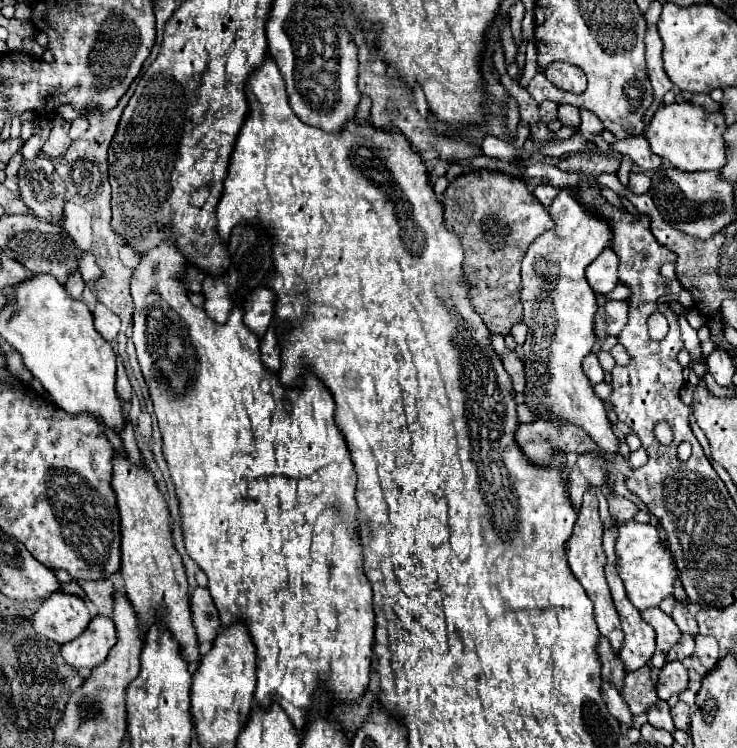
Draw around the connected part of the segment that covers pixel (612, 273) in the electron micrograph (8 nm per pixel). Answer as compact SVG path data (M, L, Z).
M605 248L601 256L597 256L585 270L589 286L595 290L595 294L607 294L617 286L617 268L619 258L611 248Z

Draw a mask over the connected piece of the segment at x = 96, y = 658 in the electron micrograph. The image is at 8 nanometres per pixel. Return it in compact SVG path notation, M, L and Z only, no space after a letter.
M95 616L79 638L61 646L61 654L69 666L77 670L93 670L95 666L105 662L115 642L117 636L113 620L105 616Z

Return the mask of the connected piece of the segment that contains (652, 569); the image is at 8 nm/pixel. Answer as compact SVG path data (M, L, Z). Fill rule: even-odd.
M600 487L595 488L595 495L599 503L599 516L603 526L617 526L617 542L615 542L615 552L617 552L617 572L625 584L627 598L631 604L643 612L651 606L659 606L659 602L673 592L673 582L677 576L677 568L673 562L673 556L667 548L661 546L657 528L651 524L637 524L637 522L615 522L615 518L609 514L607 498Z

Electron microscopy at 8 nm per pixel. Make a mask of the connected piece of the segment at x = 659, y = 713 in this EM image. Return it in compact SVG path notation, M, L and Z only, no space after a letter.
M665 700L655 702L655 706L647 712L647 718L649 718L649 724L653 724L655 728L663 728L667 732L675 730L675 724L673 724L671 714L669 714L669 704Z

